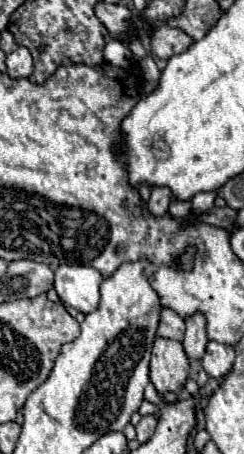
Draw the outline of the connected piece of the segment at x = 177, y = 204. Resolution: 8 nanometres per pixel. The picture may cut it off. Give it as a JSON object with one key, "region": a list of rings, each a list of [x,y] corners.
{"region":[[[174,199],[172,203],[170,203],[170,209],[168,209],[168,213],[172,215],[172,217],[184,217],[184,215],[188,215],[192,211],[192,203],[190,201],[180,201],[180,199]]]}

